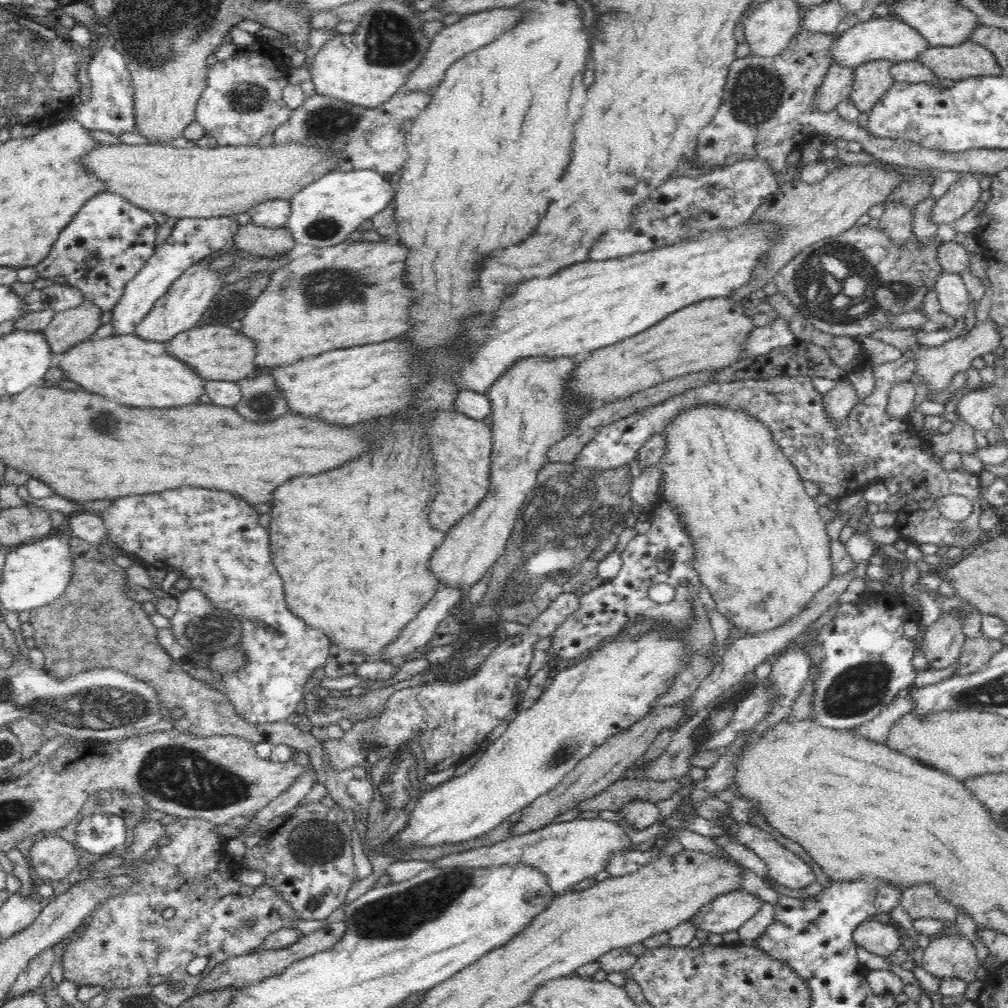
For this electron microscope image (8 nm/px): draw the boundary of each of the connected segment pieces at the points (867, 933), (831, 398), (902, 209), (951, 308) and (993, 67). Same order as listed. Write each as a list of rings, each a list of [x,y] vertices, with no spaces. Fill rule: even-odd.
[[[864,921],[853,932],[854,944],[872,954],[888,957],[900,948],[900,934],[894,925]]]
[[[842,379],[833,389],[823,394],[823,405],[826,408],[826,415],[834,421],[842,423],[854,408],[859,397],[856,389],[849,385],[849,380]]]
[[[900,203],[885,205],[878,228],[882,229],[894,244],[900,246],[913,236],[913,212]]]
[[[943,272],[936,278],[934,291],[937,292],[939,308],[953,318],[960,319],[969,306],[968,290],[959,274]]]
[[[970,40],[956,46],[928,47],[915,59],[947,83],[1007,73],[1007,67],[997,63],[991,50]]]

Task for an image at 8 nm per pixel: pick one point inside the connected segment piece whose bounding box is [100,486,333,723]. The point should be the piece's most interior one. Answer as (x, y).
(215, 540)

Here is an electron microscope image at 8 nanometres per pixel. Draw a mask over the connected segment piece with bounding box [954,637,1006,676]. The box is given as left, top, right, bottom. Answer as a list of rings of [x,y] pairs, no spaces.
[[[966,637],[964,646],[962,646],[962,654],[956,662],[958,670],[954,672],[954,675],[963,676],[982,670],[981,668],[990,658],[1000,653],[1004,646],[1006,645],[1003,645],[1000,639]]]

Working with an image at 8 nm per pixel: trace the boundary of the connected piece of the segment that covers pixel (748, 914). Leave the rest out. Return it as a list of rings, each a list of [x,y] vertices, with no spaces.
[[[734,890],[722,894],[704,905],[692,918],[694,927],[706,932],[726,934],[737,931],[744,922],[748,922],[762,906],[763,902],[750,892]]]

